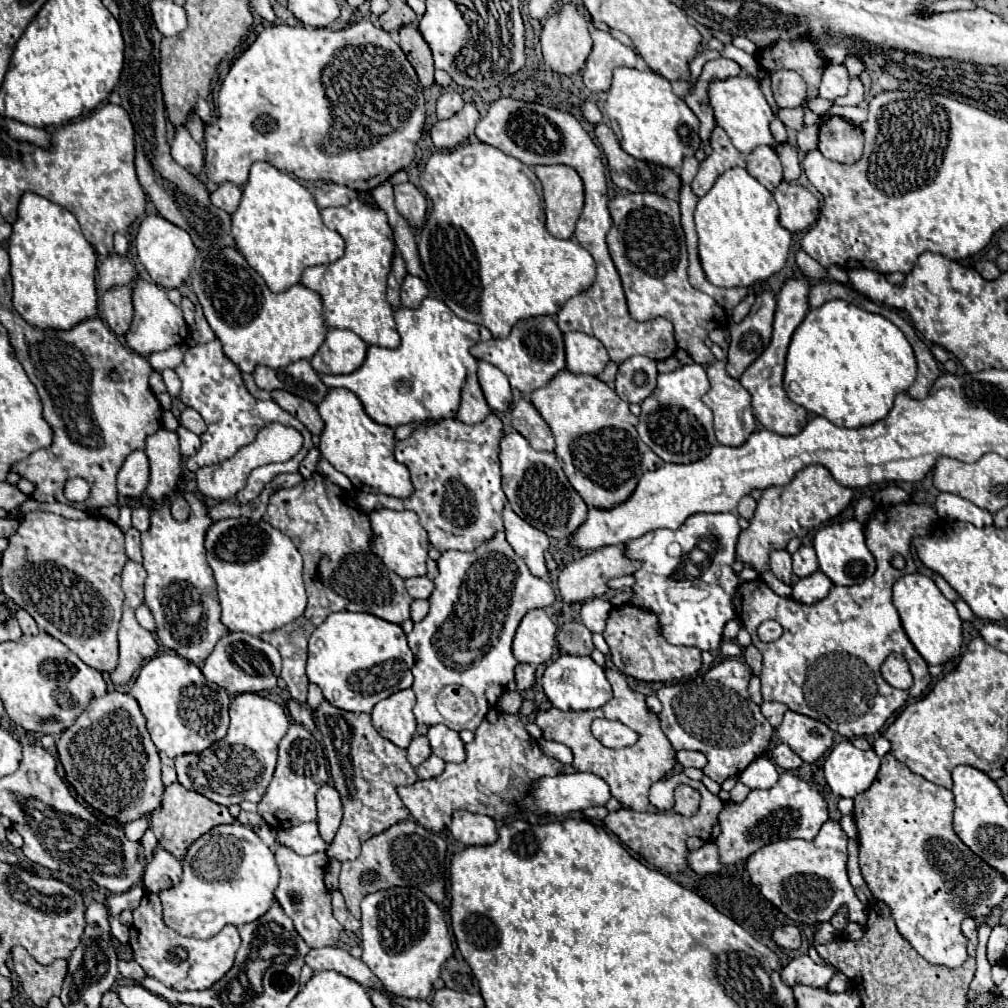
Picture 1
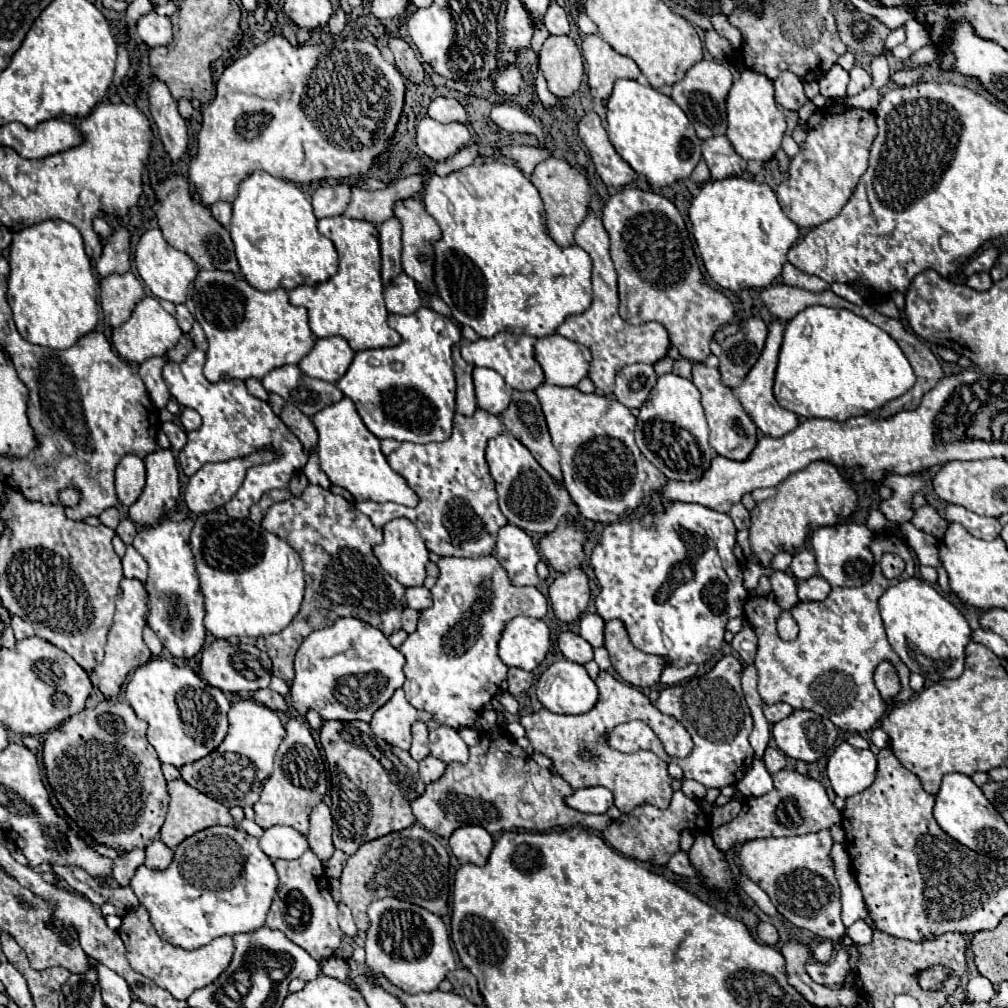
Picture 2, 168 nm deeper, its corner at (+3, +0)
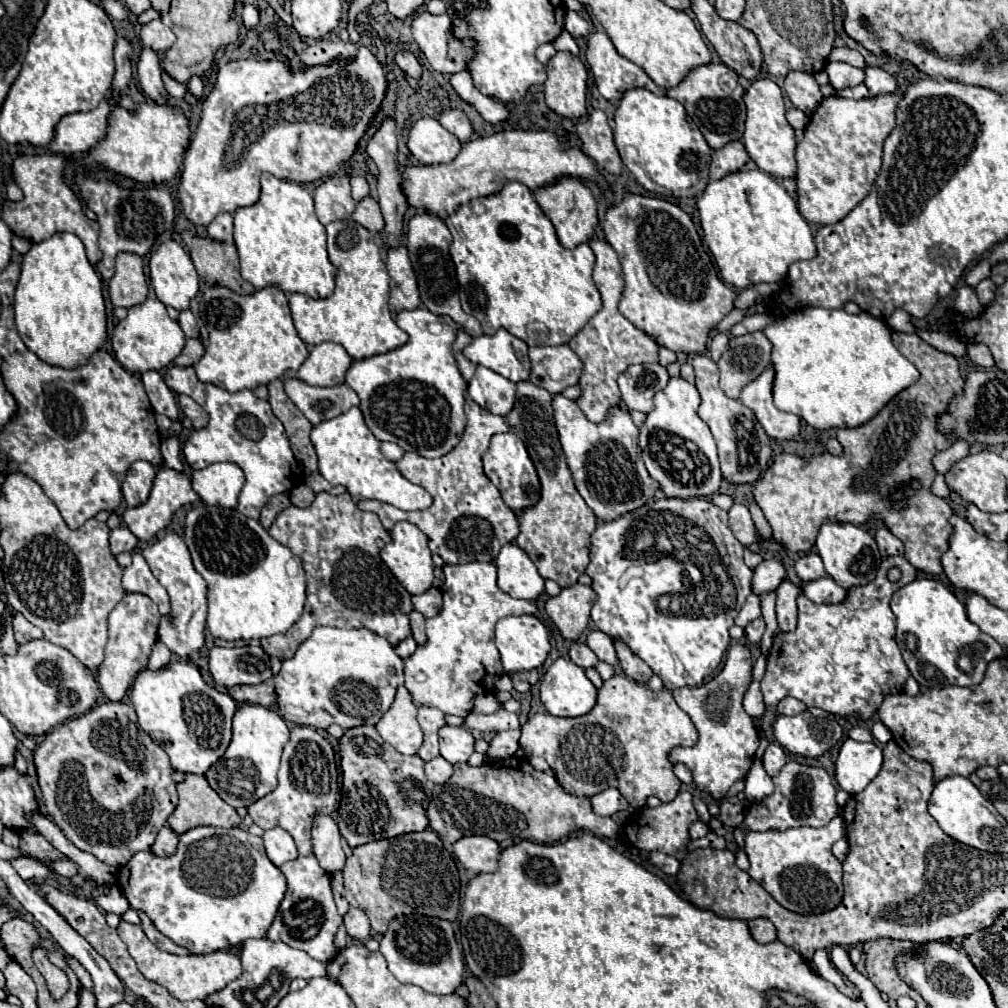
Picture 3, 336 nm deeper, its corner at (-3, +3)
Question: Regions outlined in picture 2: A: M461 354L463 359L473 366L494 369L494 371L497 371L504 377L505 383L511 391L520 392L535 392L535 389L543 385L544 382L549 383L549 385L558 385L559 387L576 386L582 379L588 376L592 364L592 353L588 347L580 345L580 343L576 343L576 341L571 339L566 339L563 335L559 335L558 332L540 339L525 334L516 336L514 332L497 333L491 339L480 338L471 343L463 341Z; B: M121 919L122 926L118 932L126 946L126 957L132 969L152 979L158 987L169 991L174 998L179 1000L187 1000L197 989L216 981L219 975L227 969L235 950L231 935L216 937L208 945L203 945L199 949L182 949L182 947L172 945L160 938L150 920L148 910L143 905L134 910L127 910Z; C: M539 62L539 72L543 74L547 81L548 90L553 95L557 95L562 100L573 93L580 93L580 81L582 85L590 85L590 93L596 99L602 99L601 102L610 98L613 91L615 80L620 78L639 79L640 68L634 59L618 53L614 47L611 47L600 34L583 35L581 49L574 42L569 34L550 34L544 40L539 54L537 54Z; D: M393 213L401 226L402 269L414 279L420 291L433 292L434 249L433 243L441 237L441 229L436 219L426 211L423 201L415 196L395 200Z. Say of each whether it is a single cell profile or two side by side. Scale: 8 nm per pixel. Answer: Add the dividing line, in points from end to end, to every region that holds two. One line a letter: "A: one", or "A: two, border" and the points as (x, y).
A: two, border (538, 339), (534, 345), (535, 359), (541, 366), (545, 381)
B: one
C: two, border (581, 49), (580, 52), (584, 59), (585, 80)
D: one

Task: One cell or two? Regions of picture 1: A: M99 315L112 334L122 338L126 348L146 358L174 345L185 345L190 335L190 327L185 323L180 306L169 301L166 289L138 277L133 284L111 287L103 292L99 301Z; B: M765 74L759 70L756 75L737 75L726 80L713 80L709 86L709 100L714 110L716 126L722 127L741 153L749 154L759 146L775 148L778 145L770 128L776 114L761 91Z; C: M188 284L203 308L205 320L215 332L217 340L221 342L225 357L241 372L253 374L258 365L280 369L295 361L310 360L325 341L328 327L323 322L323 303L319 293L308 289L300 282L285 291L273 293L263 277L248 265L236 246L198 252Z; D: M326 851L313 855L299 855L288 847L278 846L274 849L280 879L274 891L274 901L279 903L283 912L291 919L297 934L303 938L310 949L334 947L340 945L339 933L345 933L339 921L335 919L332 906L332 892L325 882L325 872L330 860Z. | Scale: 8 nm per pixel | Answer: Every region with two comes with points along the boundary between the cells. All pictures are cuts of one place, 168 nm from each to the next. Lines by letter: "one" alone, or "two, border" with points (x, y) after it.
A: two, border (133, 284), (131, 291), (133, 316), (122, 338)
B: one
C: one
D: one

